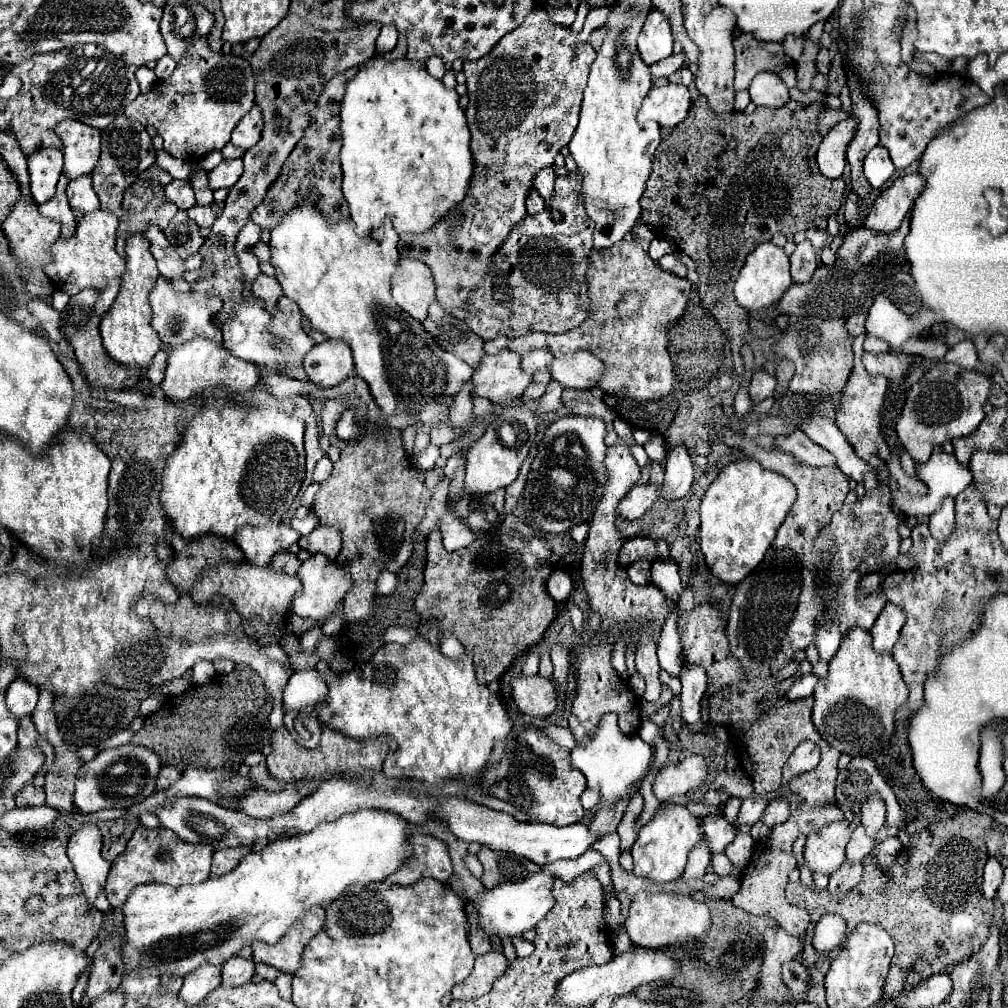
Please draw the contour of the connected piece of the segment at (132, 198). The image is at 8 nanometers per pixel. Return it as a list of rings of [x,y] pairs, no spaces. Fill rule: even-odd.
[[[134,183],[122,199],[122,209],[126,218],[120,222],[117,230],[116,251],[120,256],[125,256],[125,243],[127,234],[140,233],[148,229],[148,225],[158,225],[166,229],[170,219],[178,213],[178,207],[168,201],[162,191],[162,185],[154,183]]]

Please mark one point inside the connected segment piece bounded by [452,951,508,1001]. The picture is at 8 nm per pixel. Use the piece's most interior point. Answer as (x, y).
(490, 965)

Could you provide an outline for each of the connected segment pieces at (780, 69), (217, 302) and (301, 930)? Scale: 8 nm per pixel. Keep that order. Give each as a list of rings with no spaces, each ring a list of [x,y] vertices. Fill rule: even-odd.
[[[744,33],[734,41],[736,49],[736,79],[734,89],[748,89],[750,81],[760,71],[772,71],[784,79],[788,87],[796,87],[794,61],[782,53],[782,45],[774,41],[758,41],[752,33]],[[784,55],[784,59],[782,59]]]
[[[160,277],[150,293],[150,305],[152,305],[152,327],[156,329],[156,333],[160,335],[164,345],[178,345],[178,343],[190,341],[194,337],[208,337],[216,343],[222,341],[218,313],[224,303],[218,295],[196,297],[190,291],[178,293],[168,279]]]
[[[314,905],[300,921],[296,921],[296,925],[292,925],[292,929],[288,929],[288,933],[276,945],[268,945],[262,941],[252,943],[254,963],[264,963],[284,973],[296,973],[306,943],[322,929],[322,925],[324,909],[320,905]]]

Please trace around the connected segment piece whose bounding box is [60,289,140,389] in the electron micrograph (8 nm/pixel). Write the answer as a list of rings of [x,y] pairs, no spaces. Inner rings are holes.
[[[84,289],[80,295],[76,295],[66,309],[60,313],[62,317],[62,329],[70,341],[70,345],[74,347],[76,359],[80,363],[80,367],[84,369],[84,375],[88,379],[88,383],[92,387],[110,387],[110,389],[132,389],[136,387],[140,373],[136,373],[136,369],[124,369],[122,365],[116,365],[116,361],[112,361],[112,357],[108,357],[108,353],[104,353],[102,347],[102,339],[98,333],[98,325],[100,325],[100,317],[94,311],[94,289]]]

